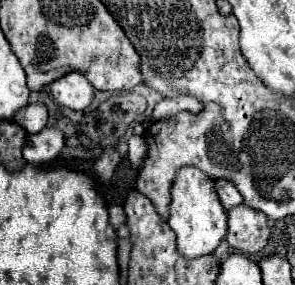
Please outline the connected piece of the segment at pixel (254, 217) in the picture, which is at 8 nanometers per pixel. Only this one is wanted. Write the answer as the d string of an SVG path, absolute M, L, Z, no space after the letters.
M237 205L227 211L229 215L229 231L227 243L241 253L259 253L269 239L267 217L247 205Z

